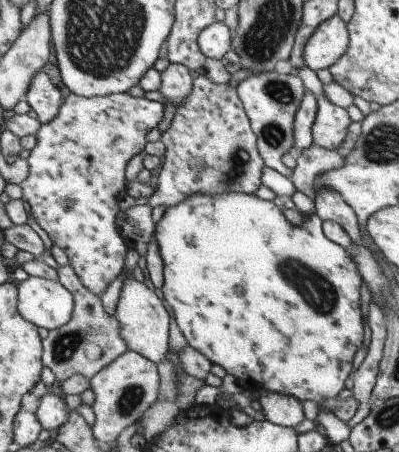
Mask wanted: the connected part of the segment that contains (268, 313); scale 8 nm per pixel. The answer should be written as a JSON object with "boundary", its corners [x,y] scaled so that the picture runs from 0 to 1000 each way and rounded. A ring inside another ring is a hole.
{"boundary":[[[571,423],[549,431],[524,431],[514,425],[479,429],[454,449],[421,458],[401,489],[386,502],[388,533],[398,546],[398,564],[409,577],[411,626],[406,633],[409,662],[424,670],[439,692],[439,710],[459,735],[474,765],[504,779],[531,805],[549,805],[569,827],[579,827],[596,850],[627,867],[699,867],[747,885],[784,887],[805,894],[832,885],[860,865],[865,843],[880,834],[890,781],[910,763],[915,719],[905,697],[900,639],[907,613],[877,555],[847,538],[815,524],[807,509],[807,485],[789,471],[769,478],[754,500],[729,496],[709,478],[707,460],[687,447],[644,436],[644,429]]]}

